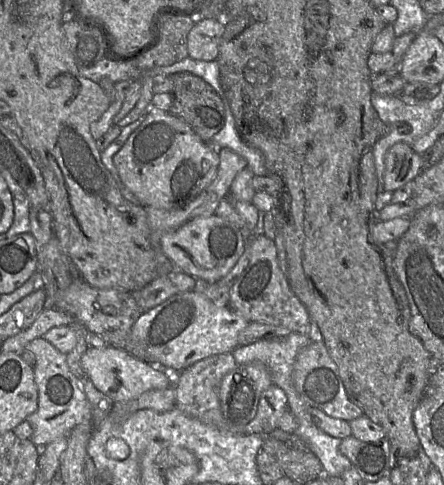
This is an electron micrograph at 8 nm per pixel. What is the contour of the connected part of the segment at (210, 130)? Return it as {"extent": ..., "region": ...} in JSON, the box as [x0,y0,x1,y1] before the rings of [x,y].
{"extent":[169,72,225,142],"region":[[[190,72],[170,76],[173,102],[169,112],[188,124],[204,142],[210,142],[225,124],[224,105],[201,77]]]}

